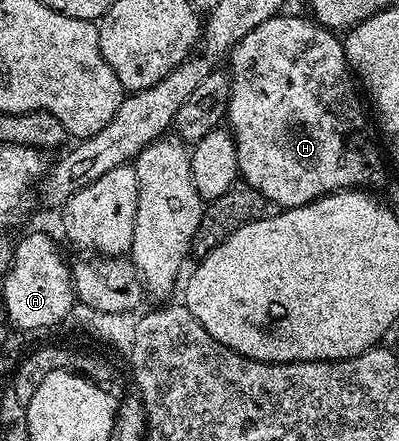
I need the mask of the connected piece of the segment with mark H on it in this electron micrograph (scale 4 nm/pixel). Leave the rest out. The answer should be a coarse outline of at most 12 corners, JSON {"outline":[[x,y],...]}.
{"outline":[[260,23],[229,51],[241,180],[295,209],[378,149],[339,34]]}

